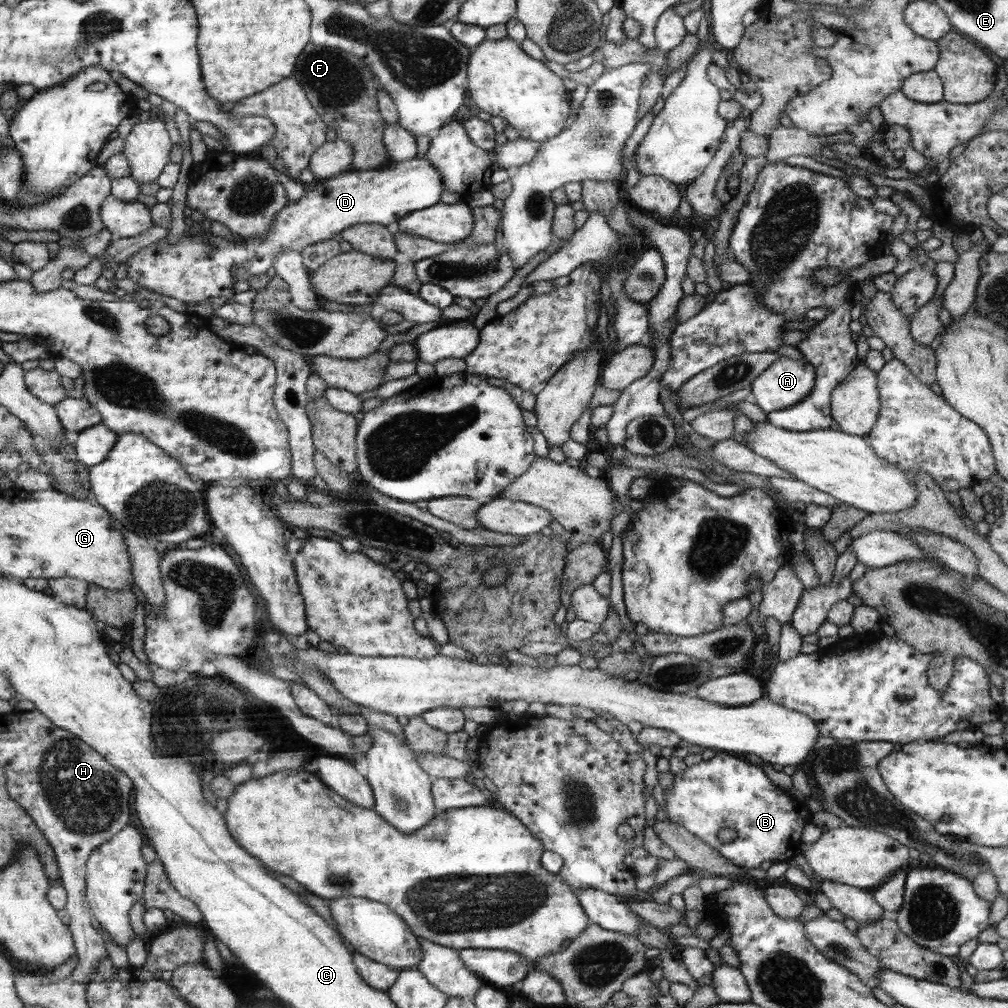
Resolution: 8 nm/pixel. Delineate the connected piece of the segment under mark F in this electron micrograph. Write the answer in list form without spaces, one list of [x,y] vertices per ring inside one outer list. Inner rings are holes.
[[[311,40],[304,52],[297,58],[298,82],[306,90],[306,96],[312,103],[318,116],[330,130],[354,148],[352,169],[383,169],[391,163],[386,151],[384,130],[387,123],[382,118],[380,104],[377,102],[378,82],[368,64],[358,55],[331,46],[314,44]]]

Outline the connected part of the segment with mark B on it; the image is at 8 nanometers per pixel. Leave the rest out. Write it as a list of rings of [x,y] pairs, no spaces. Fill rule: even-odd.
[[[724,752],[716,754],[711,760],[702,760],[699,764],[681,768],[675,773],[672,787],[664,789],[666,807],[663,808],[673,823],[679,824],[698,835],[706,844],[715,848],[722,856],[736,865],[746,868],[758,868],[764,860],[786,861],[800,855],[800,834],[802,828],[810,822],[810,810],[802,799],[790,795],[786,790],[776,786],[762,768],[728,756]],[[722,828],[734,828],[737,837],[731,842],[720,842],[718,832]]]

